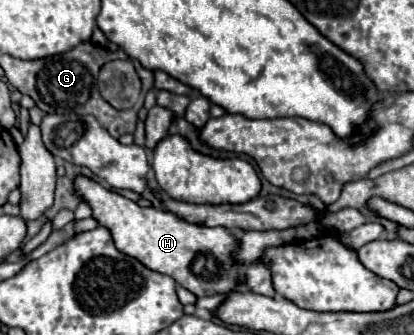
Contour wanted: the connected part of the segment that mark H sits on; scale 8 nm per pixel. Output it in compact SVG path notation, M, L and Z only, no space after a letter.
M75 176L73 188L75 194L91 206L91 216L99 222L99 226L111 230L117 250L137 258L149 270L171 276L195 296L229 292L243 282L241 268L231 260L231 252L237 248L237 240L233 234L227 232L227 228L209 228L205 224L187 222L161 208L139 206L133 200L127 200L125 196L101 186L97 180L87 176Z

